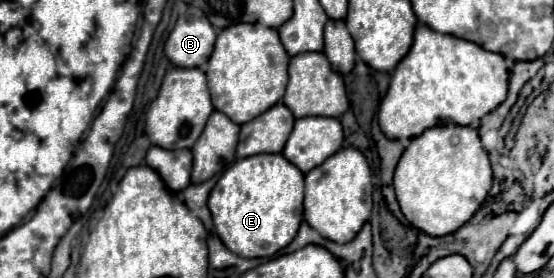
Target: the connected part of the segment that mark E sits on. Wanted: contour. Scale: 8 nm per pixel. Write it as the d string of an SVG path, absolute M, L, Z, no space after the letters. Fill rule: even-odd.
M257 154L235 160L209 196L215 232L223 244L243 258L269 258L283 250L303 220L303 172L283 154Z

